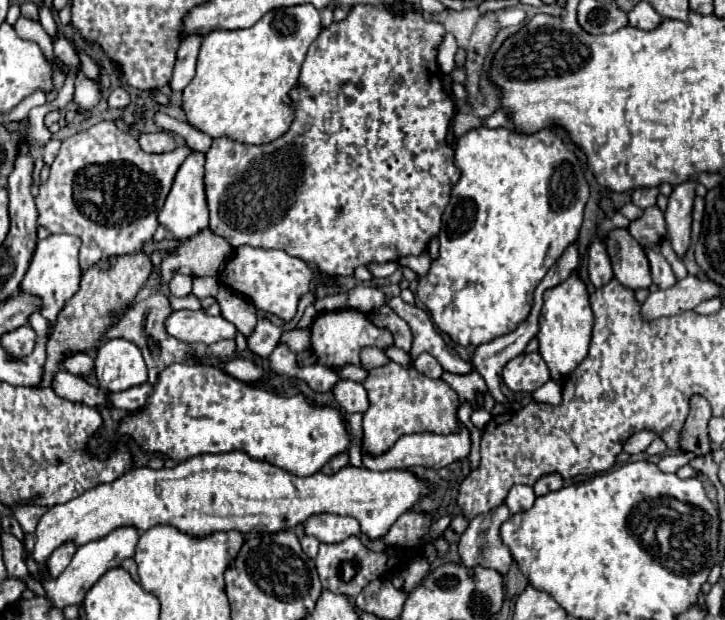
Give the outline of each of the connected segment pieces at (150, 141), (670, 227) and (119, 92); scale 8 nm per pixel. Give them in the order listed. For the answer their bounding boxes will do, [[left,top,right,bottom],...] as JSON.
[[139,132,175,152],[665,180,695,258],[107,88,129,108]]

